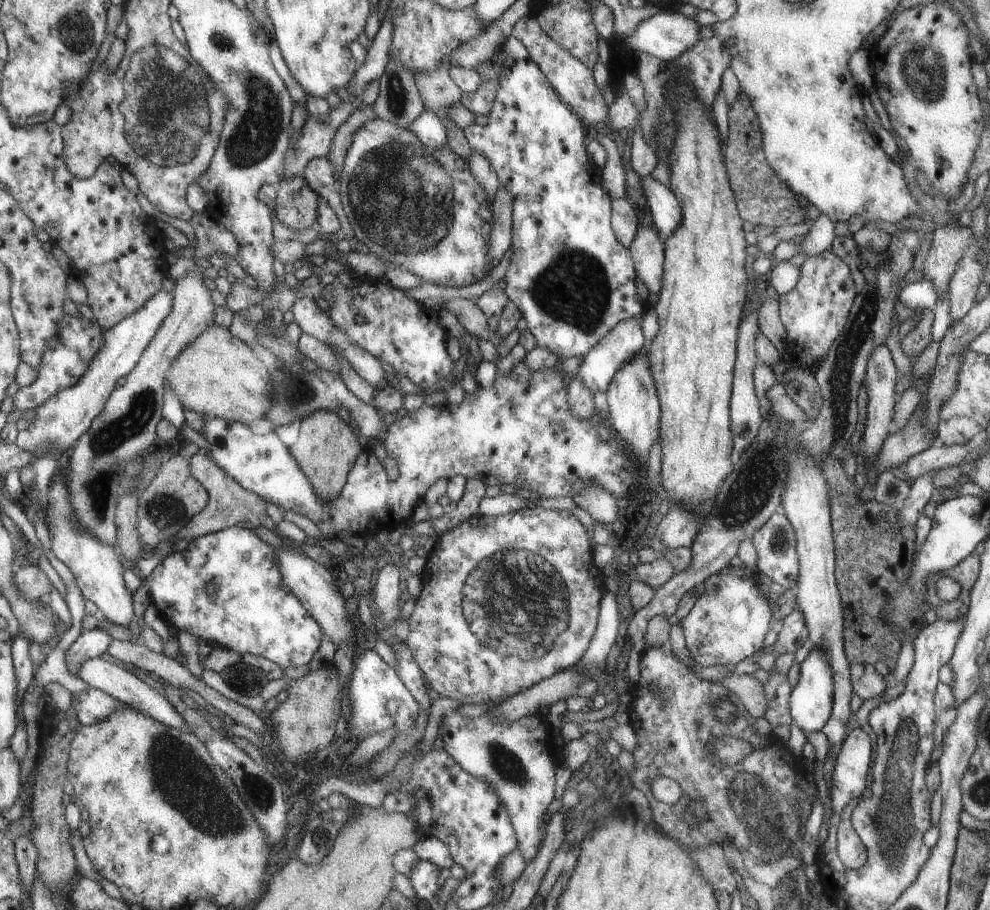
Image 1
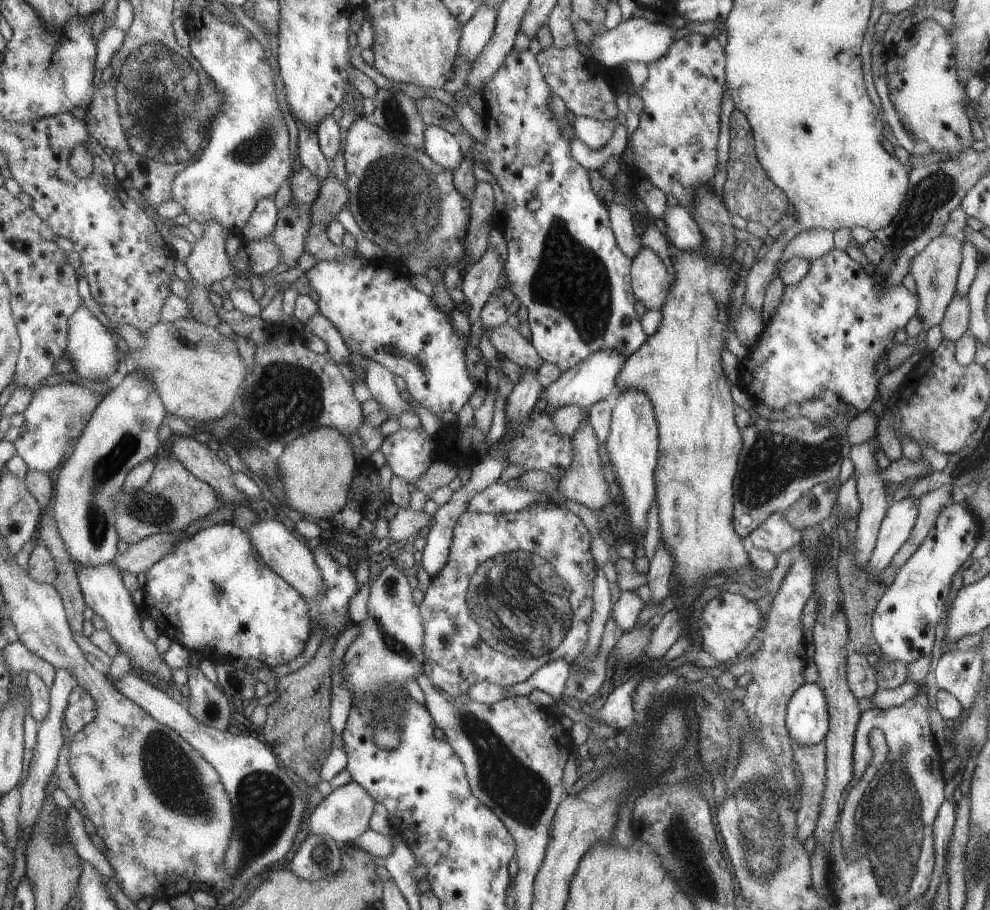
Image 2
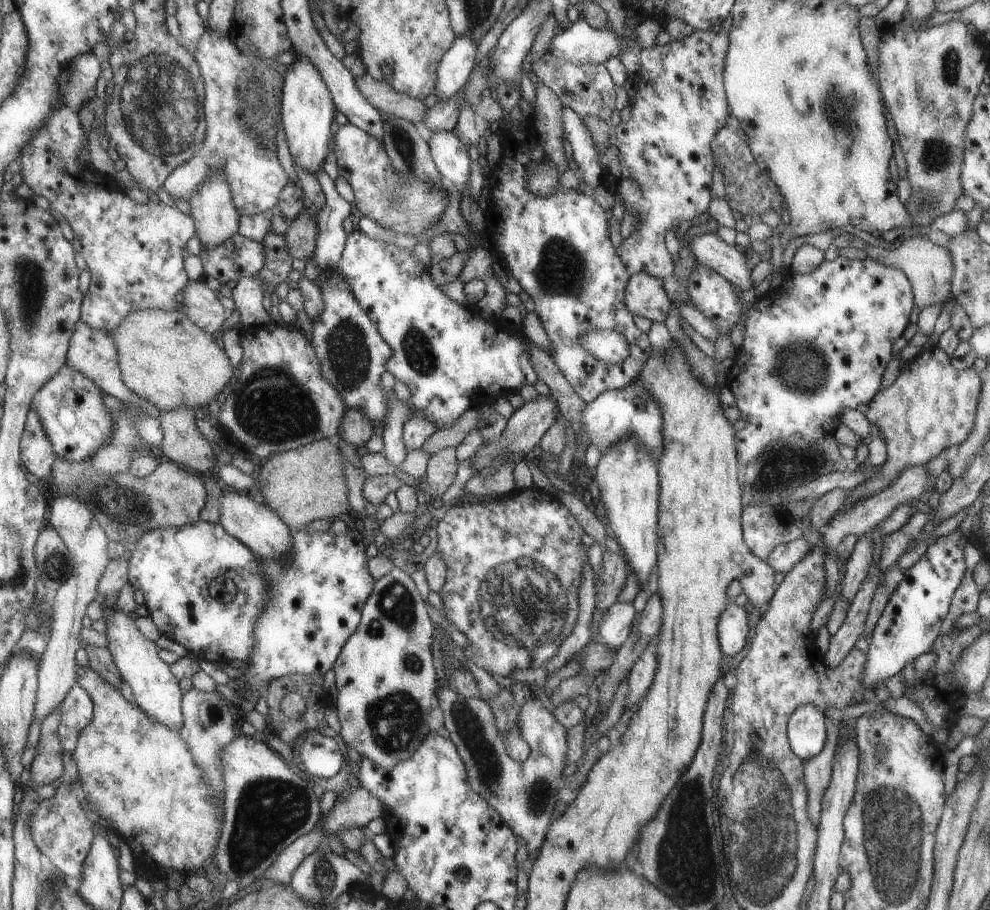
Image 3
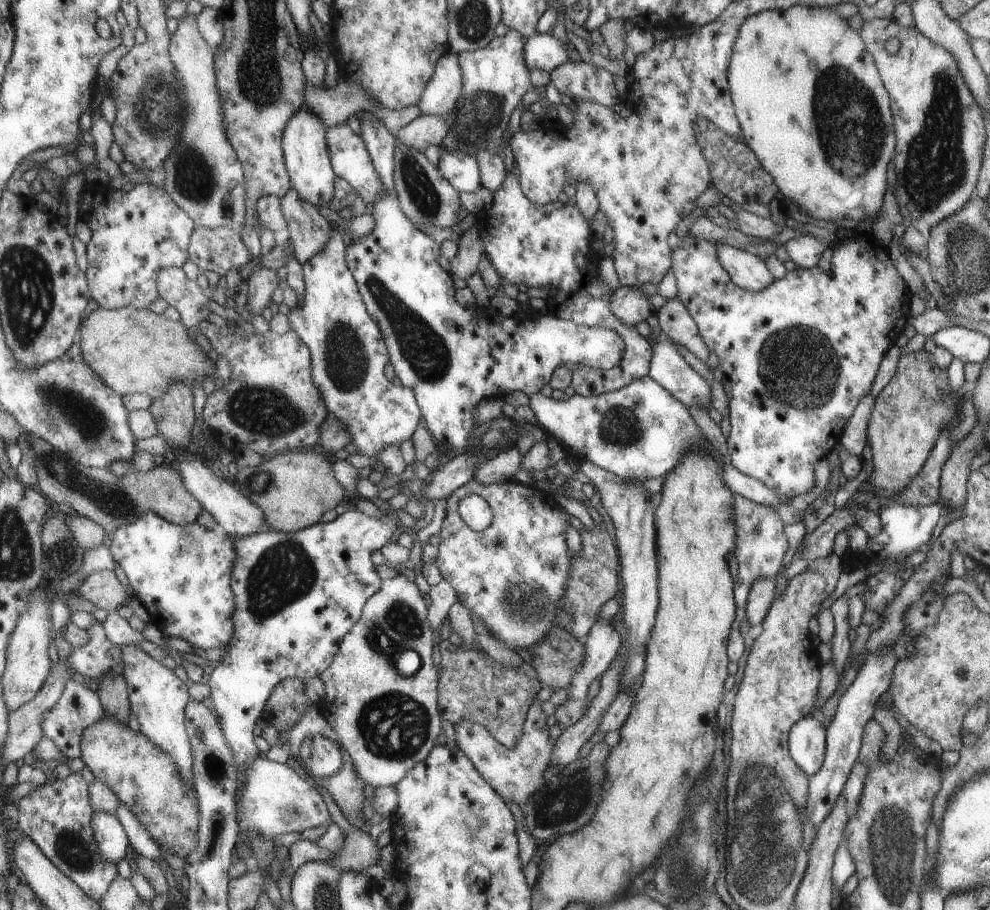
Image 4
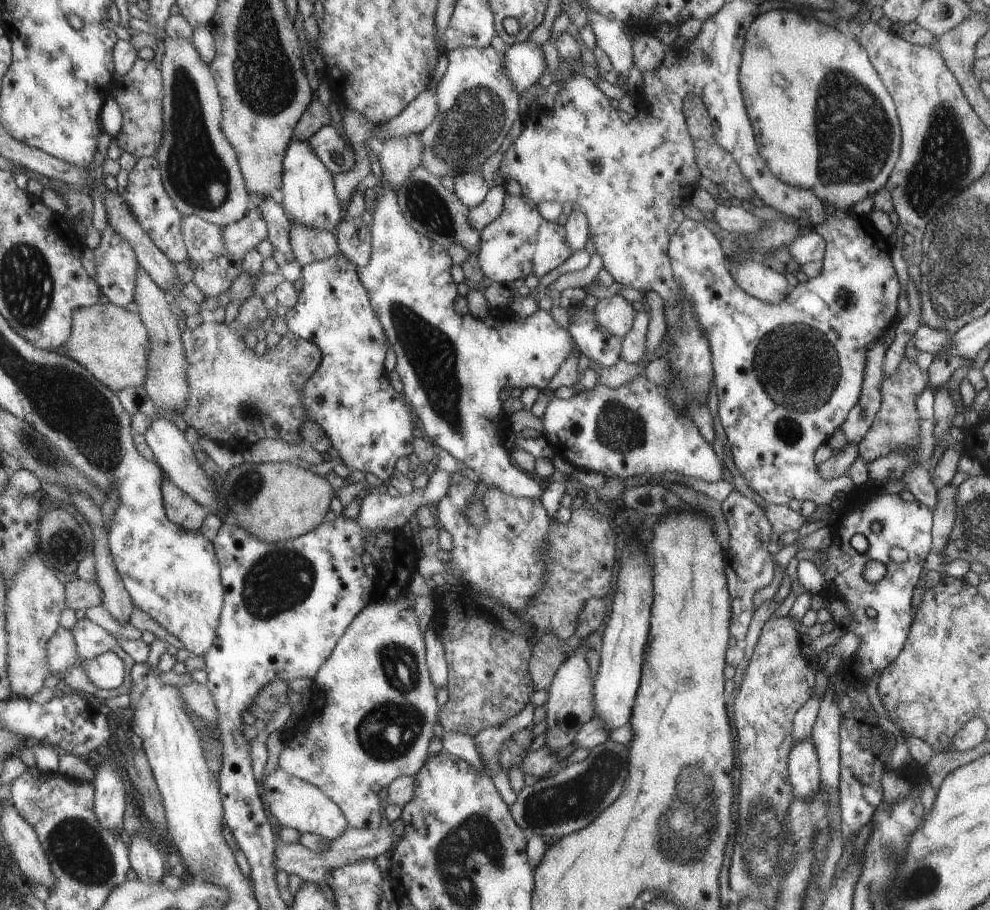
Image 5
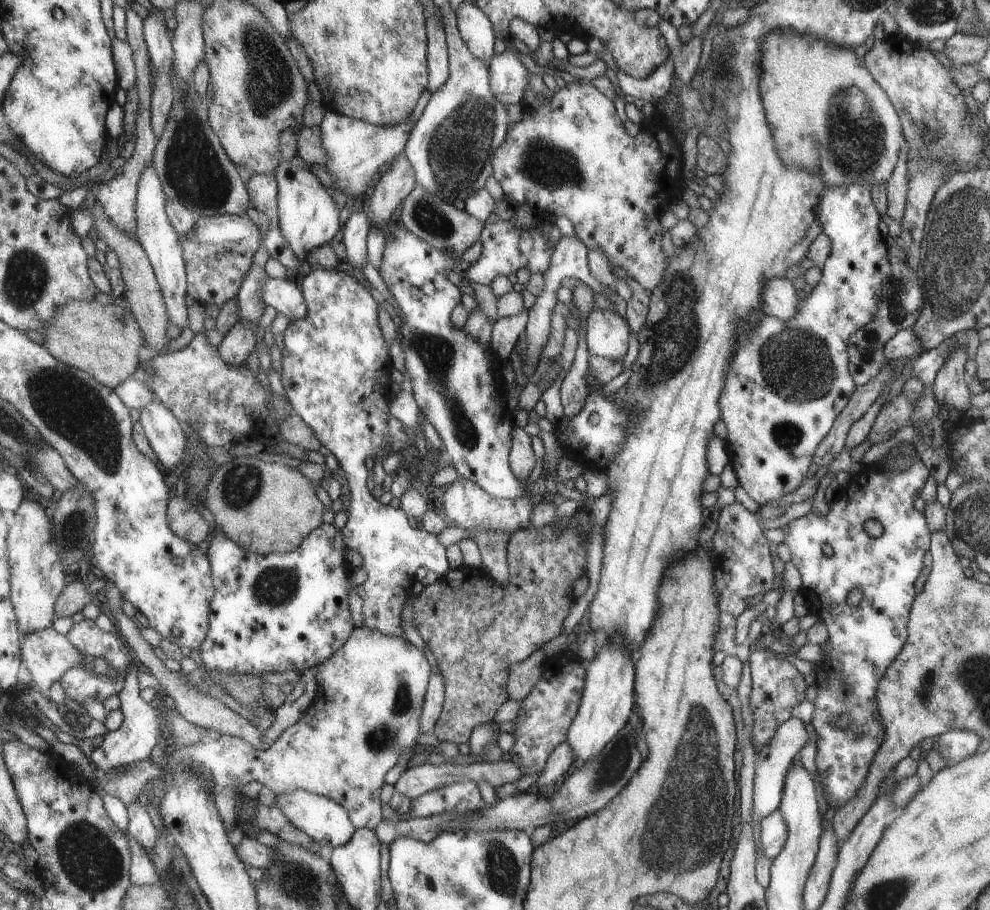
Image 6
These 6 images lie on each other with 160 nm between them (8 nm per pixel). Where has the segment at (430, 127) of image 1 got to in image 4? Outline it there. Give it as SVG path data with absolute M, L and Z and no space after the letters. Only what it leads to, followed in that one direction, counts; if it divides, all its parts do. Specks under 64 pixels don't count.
M439 144L439 148L438 171L442 177L445 177L449 181L449 184L455 187L455 190L470 194L481 187L479 167L473 155L465 154L463 151L458 150L448 151L441 148L441 144Z

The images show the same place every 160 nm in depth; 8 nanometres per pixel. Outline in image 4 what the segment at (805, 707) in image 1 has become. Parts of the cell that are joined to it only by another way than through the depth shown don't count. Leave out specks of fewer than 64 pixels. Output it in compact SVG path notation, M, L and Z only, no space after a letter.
M805 715L788 732L788 751L796 765L807 775L814 775L824 760L827 732L819 717Z

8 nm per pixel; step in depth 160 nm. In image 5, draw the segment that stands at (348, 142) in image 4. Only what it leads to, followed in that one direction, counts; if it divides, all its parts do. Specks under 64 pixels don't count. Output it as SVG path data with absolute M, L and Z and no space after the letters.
M322 126L307 139L307 142L332 174L346 173L355 166L352 147L345 143L334 127Z

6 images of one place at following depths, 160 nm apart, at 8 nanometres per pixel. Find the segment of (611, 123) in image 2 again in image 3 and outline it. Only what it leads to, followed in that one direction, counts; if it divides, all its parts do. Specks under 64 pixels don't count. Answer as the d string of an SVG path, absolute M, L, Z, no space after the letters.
M565 106L561 109L564 138L571 145L571 158L582 172L585 192L591 192L601 180L602 168L598 161L598 152L591 134L580 116Z

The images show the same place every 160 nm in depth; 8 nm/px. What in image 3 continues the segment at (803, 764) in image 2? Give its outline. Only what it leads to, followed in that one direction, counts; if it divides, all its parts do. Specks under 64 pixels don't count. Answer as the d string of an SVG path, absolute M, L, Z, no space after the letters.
M826 717L825 719L827 723L823 748L811 758L803 760L804 785L808 788L807 813L814 824L820 817L821 797L830 779L832 758L838 743L837 724Z

